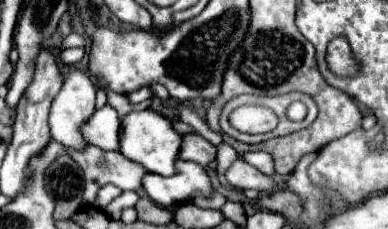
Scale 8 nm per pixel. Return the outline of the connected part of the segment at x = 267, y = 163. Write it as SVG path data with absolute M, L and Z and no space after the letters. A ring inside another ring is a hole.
M265 151L245 153L245 155L243 155L243 161L247 161L247 163L253 165L253 167L257 167L257 169L259 169L261 173L265 173L265 175L273 175L273 173L275 173L275 169L273 169L273 159L271 159L271 155L265 153Z

